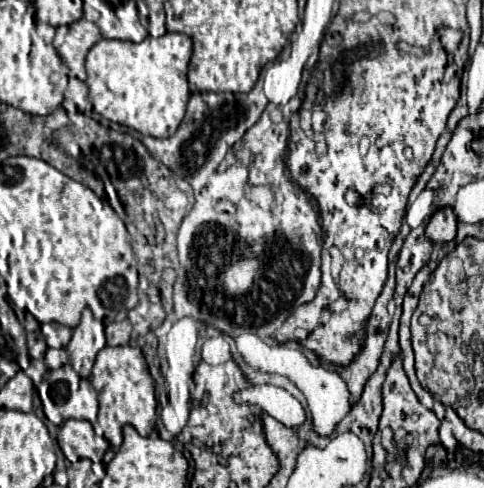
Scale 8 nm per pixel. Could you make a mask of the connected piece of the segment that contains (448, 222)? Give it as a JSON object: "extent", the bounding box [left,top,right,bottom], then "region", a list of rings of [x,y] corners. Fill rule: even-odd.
{"extent":[426,207,458,243],"region":[[[440,207],[438,211],[434,211],[434,215],[426,225],[426,237],[434,243],[452,241],[456,237],[456,225],[458,225],[458,217],[454,215],[452,207]]]}

